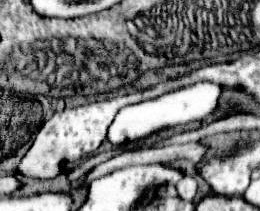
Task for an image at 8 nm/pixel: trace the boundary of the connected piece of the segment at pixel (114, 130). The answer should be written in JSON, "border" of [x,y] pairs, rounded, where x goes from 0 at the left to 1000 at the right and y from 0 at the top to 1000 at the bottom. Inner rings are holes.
{"border":[[[777,384],[777,393],[746,393],[731,412],[708,412],[708,422],[677,422],[662,441],[638,441],[638,450],[615,450],[585,479],[492,498],[492,507],[462,517],[446,564],[431,573],[431,592],[415,611],[415,668],[431,678],[431,697],[462,697],[469,678],[546,668],[546,659],[562,659],[562,649],[577,649],[638,602],[715,592],[715,583],[746,583],[746,573],[769,583],[831,526],[846,441],[854,441],[846,412],[831,412],[823,393]]]}

